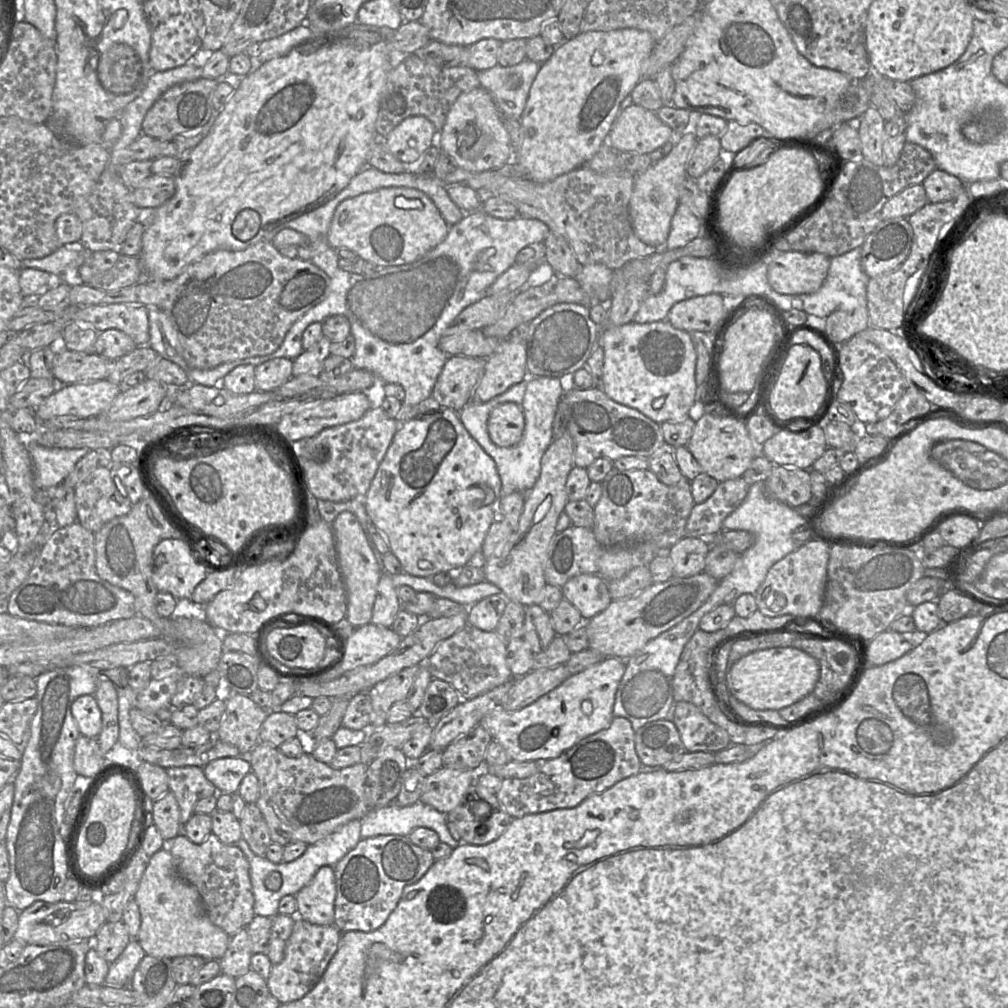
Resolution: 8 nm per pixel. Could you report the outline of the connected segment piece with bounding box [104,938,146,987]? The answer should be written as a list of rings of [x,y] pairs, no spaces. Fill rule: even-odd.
[[[132,938],[120,956],[109,964],[104,984],[112,987],[126,987],[145,955],[138,940]]]

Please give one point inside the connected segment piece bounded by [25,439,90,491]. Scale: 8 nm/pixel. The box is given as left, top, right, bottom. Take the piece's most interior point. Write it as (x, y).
(51, 466)

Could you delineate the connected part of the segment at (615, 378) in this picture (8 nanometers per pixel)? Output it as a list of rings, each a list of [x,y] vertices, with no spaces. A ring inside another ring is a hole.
[[[667,320],[643,324],[632,321],[601,329],[599,344],[604,351],[602,390],[610,399],[638,410],[659,424],[665,421],[682,422],[695,413],[696,351],[689,332],[676,329]],[[658,398],[664,398],[664,401],[659,410],[654,410],[652,403]]]

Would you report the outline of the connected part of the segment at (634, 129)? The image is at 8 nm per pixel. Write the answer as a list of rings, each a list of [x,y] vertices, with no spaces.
[[[633,103],[618,113],[607,141],[617,152],[650,154],[675,137],[655,112]]]

